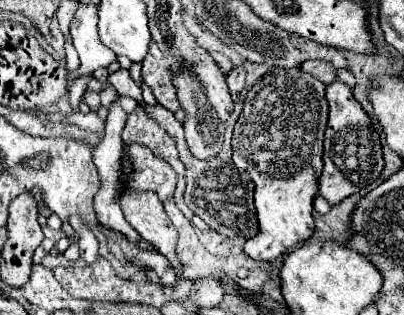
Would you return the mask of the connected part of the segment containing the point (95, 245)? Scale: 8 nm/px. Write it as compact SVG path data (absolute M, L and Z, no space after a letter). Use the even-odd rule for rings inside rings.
M73 215L69 217L69 223L71 227L75 229L77 237L79 237L79 251L81 251L81 259L87 261L87 263L93 263L97 259L97 251L99 251L99 241L97 237L93 235L93 231L89 227L85 227L85 223L81 221L79 215Z

